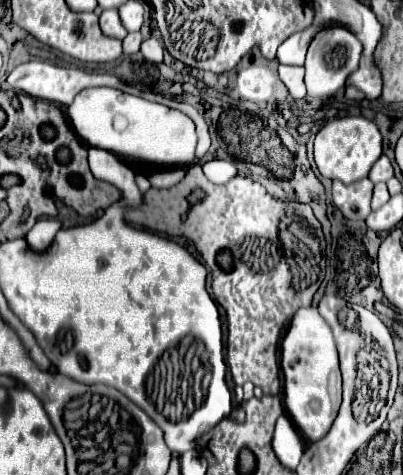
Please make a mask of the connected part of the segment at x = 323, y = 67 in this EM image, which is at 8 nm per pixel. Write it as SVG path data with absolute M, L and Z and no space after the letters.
M325 27L321 29L307 51L307 59L305 59L305 85L307 85L307 93L311 97L331 97L337 91L341 91L349 79L349 75L353 71L357 71L359 67L359 59L361 59L361 51L363 45L359 43L359 39L347 31L347 27Z

